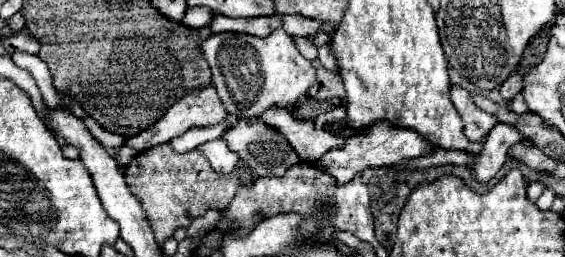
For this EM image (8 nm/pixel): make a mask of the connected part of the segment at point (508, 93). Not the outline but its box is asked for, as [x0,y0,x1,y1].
[500,72,522,100]

